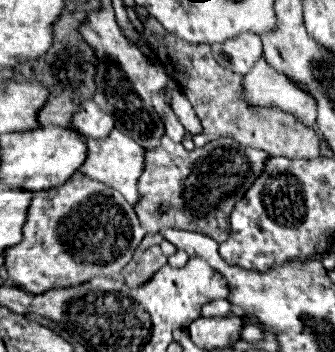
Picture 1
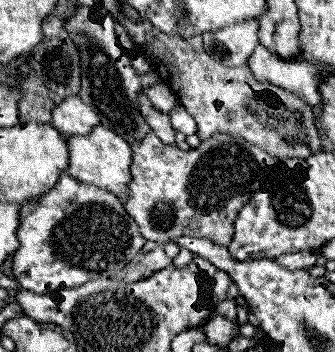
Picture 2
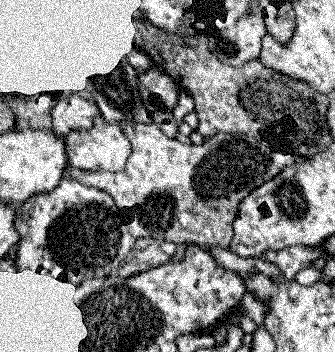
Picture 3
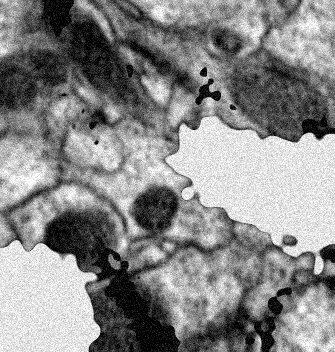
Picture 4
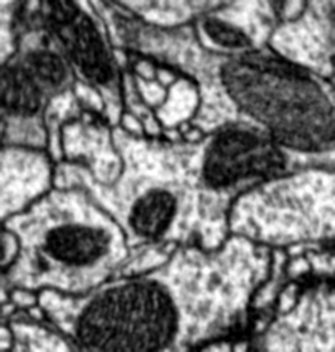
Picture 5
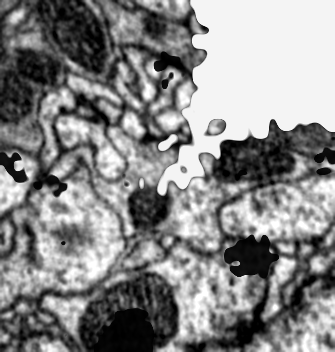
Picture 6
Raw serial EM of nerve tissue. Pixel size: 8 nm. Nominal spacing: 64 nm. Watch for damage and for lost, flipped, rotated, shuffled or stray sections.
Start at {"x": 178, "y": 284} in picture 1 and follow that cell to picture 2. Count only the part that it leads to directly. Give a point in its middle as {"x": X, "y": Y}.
{"x": 127, "y": 328}

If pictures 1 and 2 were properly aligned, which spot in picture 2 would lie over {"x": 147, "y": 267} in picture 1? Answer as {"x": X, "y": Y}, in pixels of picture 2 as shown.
{"x": 149, "y": 270}

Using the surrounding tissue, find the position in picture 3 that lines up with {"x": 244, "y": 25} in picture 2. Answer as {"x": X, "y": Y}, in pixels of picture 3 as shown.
{"x": 250, "y": 29}

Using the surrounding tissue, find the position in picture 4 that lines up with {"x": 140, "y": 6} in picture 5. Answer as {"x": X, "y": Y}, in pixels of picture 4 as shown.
{"x": 146, "y": 2}

